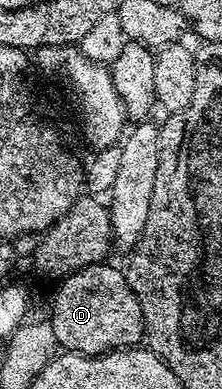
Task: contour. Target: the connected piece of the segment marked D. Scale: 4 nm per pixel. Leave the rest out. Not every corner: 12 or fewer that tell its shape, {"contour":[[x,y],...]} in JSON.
{"contour":[[121,268],[61,278],[48,320],[65,352],[137,346],[138,296]]}

